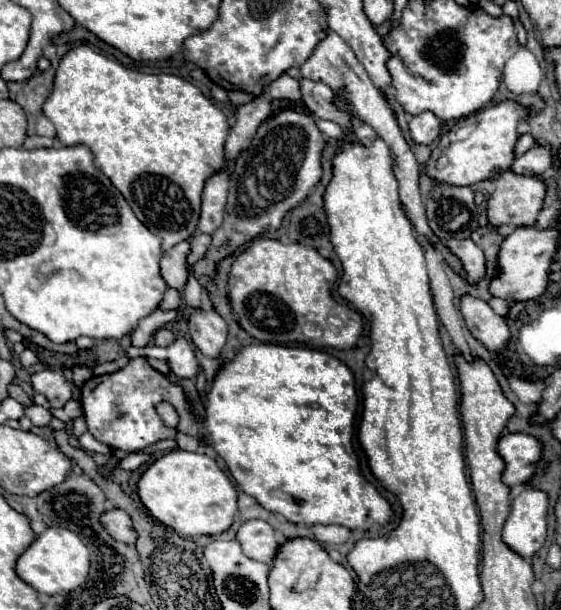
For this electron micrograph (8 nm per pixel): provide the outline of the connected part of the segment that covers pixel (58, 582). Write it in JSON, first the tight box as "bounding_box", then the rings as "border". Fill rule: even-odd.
{"bounding_box":[16,528,90,594],"border":[[[46,528],[16,560],[16,574],[40,594],[58,594],[78,588],[90,568],[90,552],[80,538],[66,528]]]}

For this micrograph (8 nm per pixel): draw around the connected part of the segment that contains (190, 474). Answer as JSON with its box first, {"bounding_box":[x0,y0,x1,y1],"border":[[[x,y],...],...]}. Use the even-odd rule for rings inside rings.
{"bounding_box":[138,450,238,536],"border":[[[172,450],[150,464],[138,480],[138,496],[154,518],[180,536],[222,534],[232,526],[238,510],[236,488],[216,460],[186,450]]]}

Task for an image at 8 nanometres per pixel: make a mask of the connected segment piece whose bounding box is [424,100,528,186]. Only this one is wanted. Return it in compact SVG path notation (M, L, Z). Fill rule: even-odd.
M504 100L500 104L494 106L486 106L486 110L476 112L468 118L458 120L438 142L438 146L432 150L430 162L426 162L424 172L428 174L428 178L436 180L436 182L444 182L450 186L474 186L482 180L490 180L496 178L496 174L504 174L512 160L514 160L514 144L518 140L518 132L516 126L520 120L526 120L528 112L526 108L518 106L512 100ZM446 152L448 156L448 164L442 170L436 170L432 166L432 160L440 154Z

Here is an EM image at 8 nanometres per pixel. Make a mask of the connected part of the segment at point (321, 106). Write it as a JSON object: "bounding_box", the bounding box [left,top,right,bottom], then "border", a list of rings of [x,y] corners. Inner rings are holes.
{"bounding_box":[300,78,348,126],"border":[[[300,78],[300,90],[302,90],[302,100],[308,106],[308,110],[316,116],[316,118],[326,118],[332,120],[340,126],[348,126],[348,114],[338,110],[332,104],[334,92],[322,84],[322,82],[314,82],[308,78]]]}

